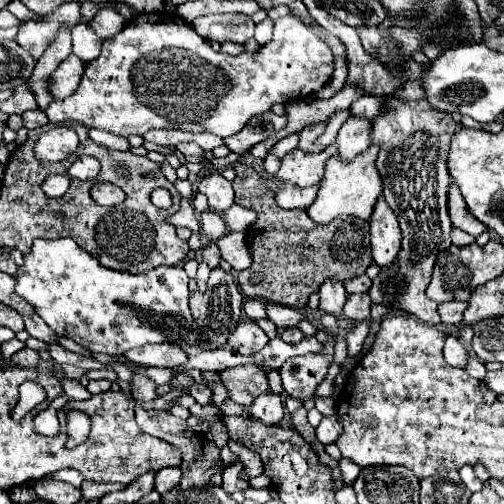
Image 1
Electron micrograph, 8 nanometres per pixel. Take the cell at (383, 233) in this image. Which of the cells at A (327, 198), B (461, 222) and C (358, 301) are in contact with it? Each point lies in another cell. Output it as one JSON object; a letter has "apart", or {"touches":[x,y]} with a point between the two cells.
{"A":{"touches":[373,206]},"B":"apart","C":"apart"}

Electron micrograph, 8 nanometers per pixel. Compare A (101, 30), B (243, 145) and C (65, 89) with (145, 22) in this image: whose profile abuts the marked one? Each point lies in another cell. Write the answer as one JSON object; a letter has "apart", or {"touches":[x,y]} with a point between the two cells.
{"A":{"touches":[117,33]},"B":{"touches":[245,125]},"C":{"touches":[77,85]}}

